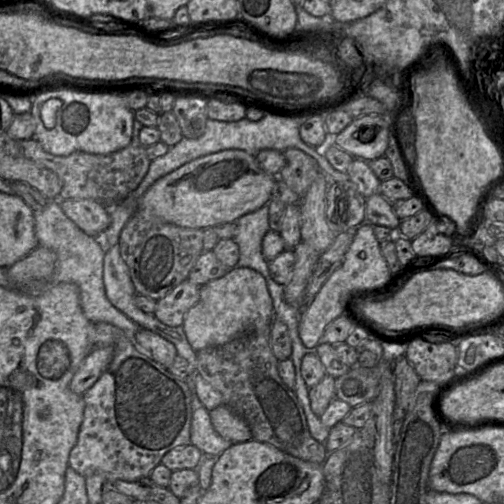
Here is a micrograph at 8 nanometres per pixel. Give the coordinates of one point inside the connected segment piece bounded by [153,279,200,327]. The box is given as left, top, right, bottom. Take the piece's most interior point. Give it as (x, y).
(170, 310)

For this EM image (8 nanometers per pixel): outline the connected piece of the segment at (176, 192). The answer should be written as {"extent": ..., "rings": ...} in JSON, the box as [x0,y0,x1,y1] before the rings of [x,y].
{"extent":[137,149,276,228],"rings":[[[238,149],[219,151],[192,160],[158,179],[139,199],[137,212],[144,219],[160,219],[183,228],[214,228],[220,224],[233,223],[267,204],[271,199],[276,177],[265,173],[259,167],[255,155]]]}

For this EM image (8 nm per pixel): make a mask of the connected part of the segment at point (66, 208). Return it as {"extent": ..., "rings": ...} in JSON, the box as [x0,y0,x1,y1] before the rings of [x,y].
{"extent":[60,199,110,236],"rings":[[[68,199],[60,202],[63,213],[86,235],[100,236],[110,224],[110,211],[100,202]]]}

